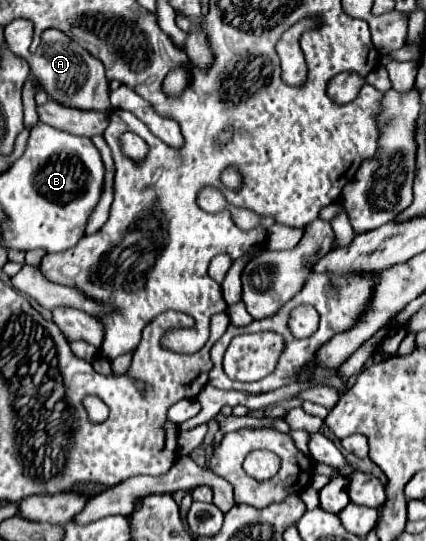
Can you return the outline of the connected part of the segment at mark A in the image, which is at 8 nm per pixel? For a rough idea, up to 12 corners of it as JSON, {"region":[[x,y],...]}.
{"region":[[57,29],[27,57],[53,101],[111,111],[99,59]]}

